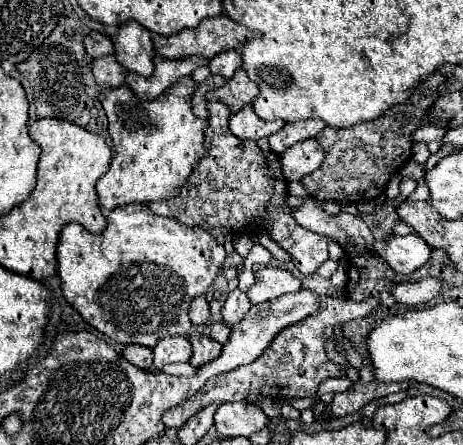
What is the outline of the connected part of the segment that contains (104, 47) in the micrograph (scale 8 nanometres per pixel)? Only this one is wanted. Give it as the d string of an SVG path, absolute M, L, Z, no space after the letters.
M91 31L87 37L85 37L85 49L87 53L93 57L93 59L99 59L103 55L113 55L115 47L113 47L113 41L99 33L99 31Z

